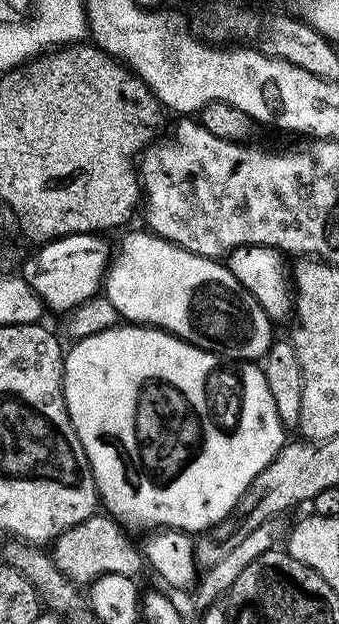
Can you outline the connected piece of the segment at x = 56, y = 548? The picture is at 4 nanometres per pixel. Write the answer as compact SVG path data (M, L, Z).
M103 512L90 514L81 524L60 534L50 547L57 568L65 577L76 584L96 582L106 574L120 574L135 578L139 569L144 569L145 561L140 549L127 539L124 527Z

